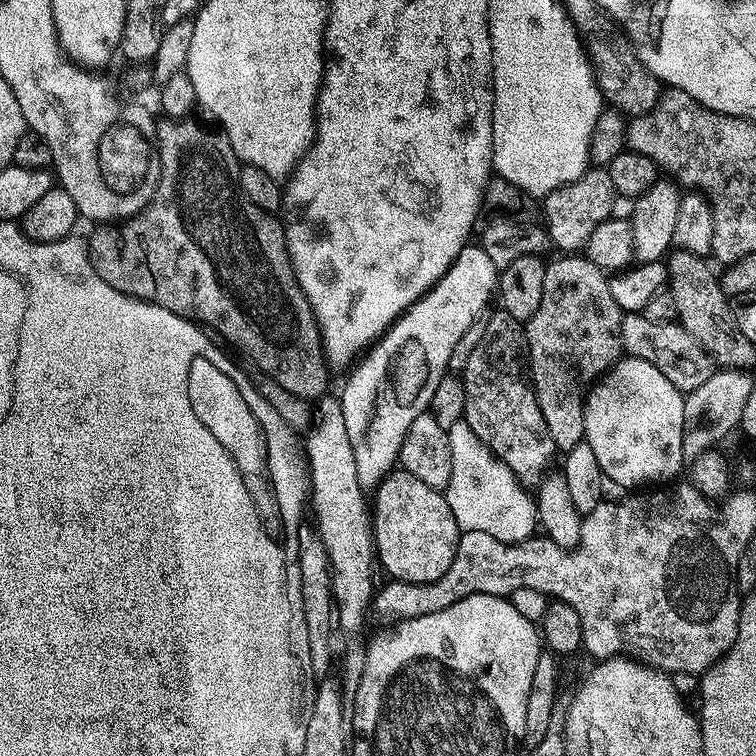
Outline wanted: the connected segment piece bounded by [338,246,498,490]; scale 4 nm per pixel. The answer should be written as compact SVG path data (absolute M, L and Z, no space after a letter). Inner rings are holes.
M465 246L458 254L456 261L448 267L448 272L444 277L380 337L375 347L351 369L352 377L349 378L344 393L339 393L342 414L346 418L346 434L350 434L350 446L354 446L354 466L358 466L358 482L366 490L379 488L384 480L380 476L380 428L410 430L410 422L414 422L414 418L418 418L423 412L429 411L434 398L434 390L438 390L438 382L442 382L442 378L449 371L448 363L454 346L458 346L462 334L470 330L472 323L485 315L484 307L487 306L488 299L491 296L493 299L497 291L496 264L490 262L490 254L486 254L484 247L472 247ZM446 314L458 316L462 320L450 322Z

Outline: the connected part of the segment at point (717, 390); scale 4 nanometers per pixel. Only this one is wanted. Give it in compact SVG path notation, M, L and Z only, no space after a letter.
M716 370L713 371L702 386L687 393L684 398L684 437L682 450L684 463L690 466L697 456L713 449L723 436L734 433L740 427L742 410L746 406L746 398L750 398L750 390L754 387L749 373L744 370Z

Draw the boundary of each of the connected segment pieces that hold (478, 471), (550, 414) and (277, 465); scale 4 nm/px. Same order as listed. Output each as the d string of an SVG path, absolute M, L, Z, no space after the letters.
M460 420L448 429L448 437L452 469L450 482L443 493L461 532L482 530L482 534L491 534L507 544L529 539L538 528L533 493L510 470L510 466L503 464L491 448L481 442L478 434L470 430L467 420Z
M564 254L559 258L561 260L548 264L546 279L542 281L542 302L538 306L538 314L527 320L526 331L532 388L536 392L548 436L559 451L561 448L561 453L567 454L579 443L584 442L584 380L599 380L617 360L621 359L624 352L624 343L620 335L625 313L620 311L618 302L614 302L614 294L610 294L609 277L601 268L594 266L594 262L590 262L587 256Z
M249 391L247 397L250 410L254 414L254 418L258 418L258 426L262 426L262 434L266 438L266 454L268 455L266 476L272 479L272 492L276 495L275 511L280 514L281 524L292 527L293 538L300 538L300 530L306 524L304 511L307 508L309 511L312 495L312 471L308 468L305 441L302 439L301 433L297 429L291 428L286 422L286 418L282 418L282 414L278 414L278 410L274 410L274 406L270 406L270 402L266 402L266 398L262 398L260 392Z

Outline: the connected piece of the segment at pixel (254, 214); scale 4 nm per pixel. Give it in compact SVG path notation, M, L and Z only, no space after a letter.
M164 118L157 123L156 143L160 153L160 181L156 193L148 201L147 206L135 215L127 217L123 222L112 222L107 226L97 227L100 229L86 240L88 259L92 261L94 270L101 276L102 281L114 286L114 290L162 306L197 326L203 326L205 329L213 328L226 343L233 344L242 355L249 356L257 364L255 367L259 371L265 372L270 379L277 380L284 390L309 402L319 401L320 397L329 391L330 365L324 354L324 342L320 339L320 327L316 324L316 315L312 313L310 302L292 269L292 260L288 256L288 242L284 239L285 225L281 221L279 224L273 213L254 206L254 202L250 202L250 198L246 198L246 194L240 189L240 181L236 173L238 161L227 136L219 131L211 132L192 119Z

